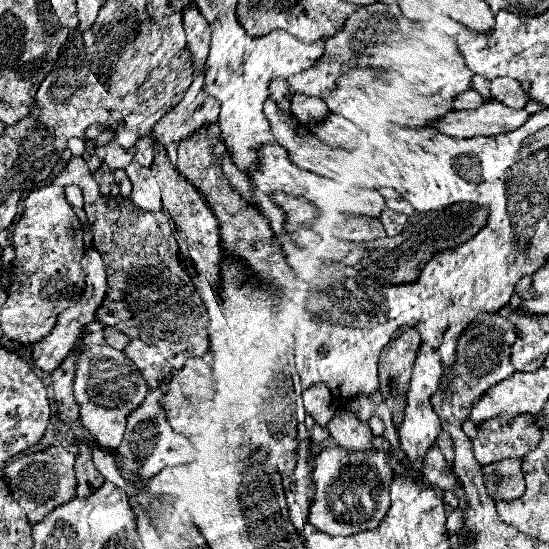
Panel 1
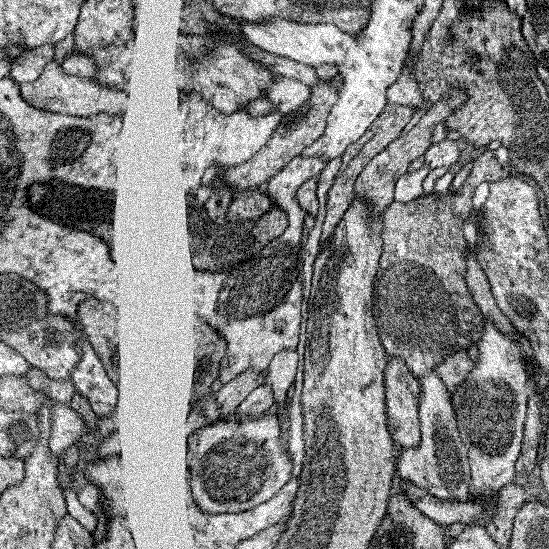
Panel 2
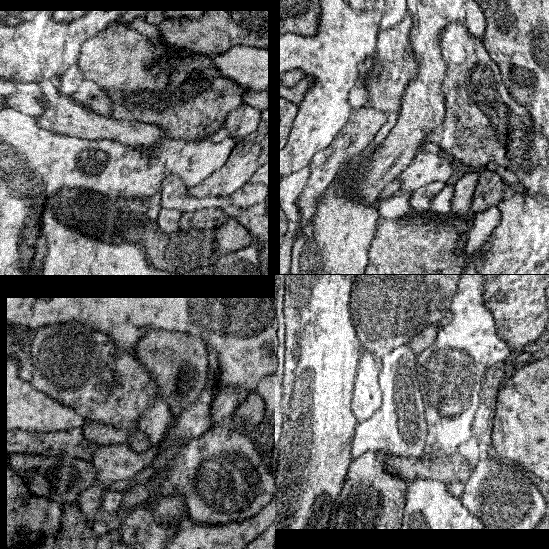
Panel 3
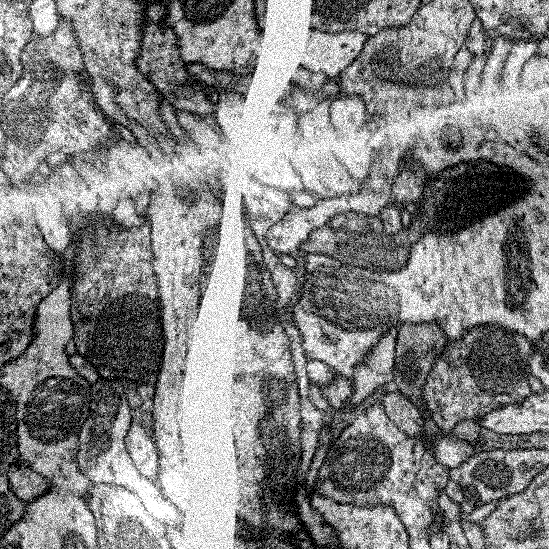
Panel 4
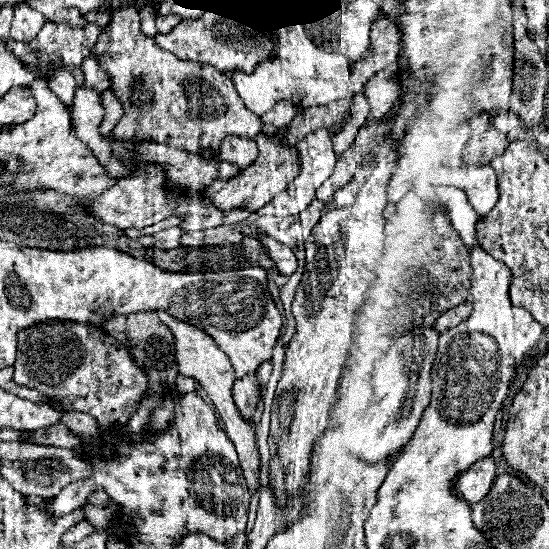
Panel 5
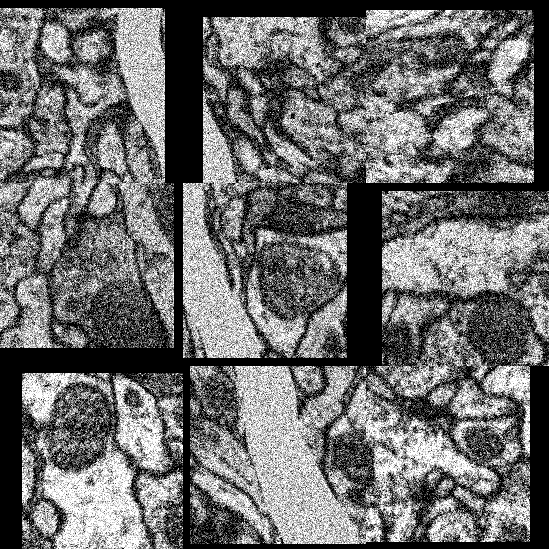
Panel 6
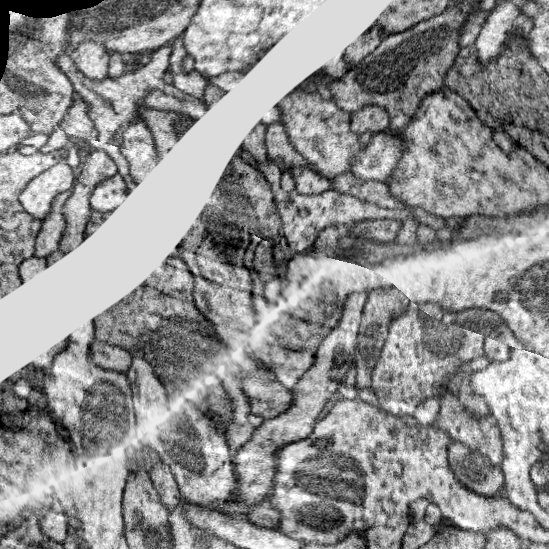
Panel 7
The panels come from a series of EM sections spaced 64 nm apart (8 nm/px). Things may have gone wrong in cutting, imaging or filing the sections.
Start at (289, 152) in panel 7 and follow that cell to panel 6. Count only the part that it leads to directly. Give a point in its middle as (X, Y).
(260, 109)

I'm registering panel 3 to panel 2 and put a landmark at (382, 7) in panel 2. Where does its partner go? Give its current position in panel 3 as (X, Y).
(340, 12)

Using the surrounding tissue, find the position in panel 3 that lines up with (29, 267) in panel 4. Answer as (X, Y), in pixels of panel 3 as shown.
(508, 261)

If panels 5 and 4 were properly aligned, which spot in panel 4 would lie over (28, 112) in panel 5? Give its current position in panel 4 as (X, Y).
(529, 73)

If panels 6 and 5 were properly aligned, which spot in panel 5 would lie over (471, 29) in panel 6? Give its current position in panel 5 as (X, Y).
(127, 64)

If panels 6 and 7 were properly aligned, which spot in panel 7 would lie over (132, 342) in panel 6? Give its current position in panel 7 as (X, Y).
(178, 368)

